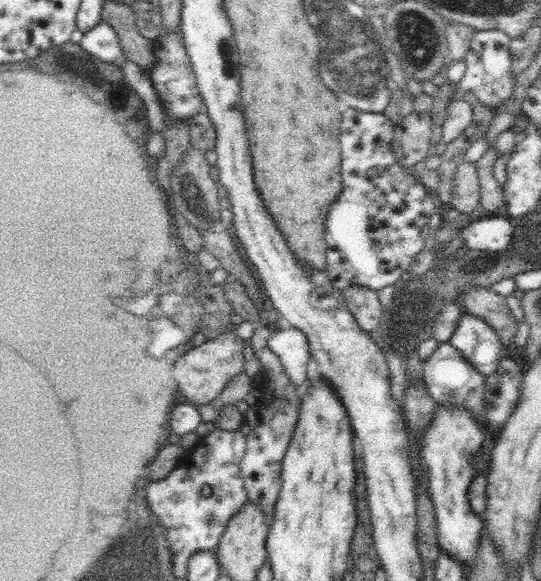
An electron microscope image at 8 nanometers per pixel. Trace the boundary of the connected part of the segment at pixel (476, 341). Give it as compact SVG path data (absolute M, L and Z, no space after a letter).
M465 310L461 315L461 322L452 334L449 342L460 351L460 354L468 360L480 374L488 376L494 373L500 361L505 359L506 346L502 343L501 337L483 319L467 313Z

